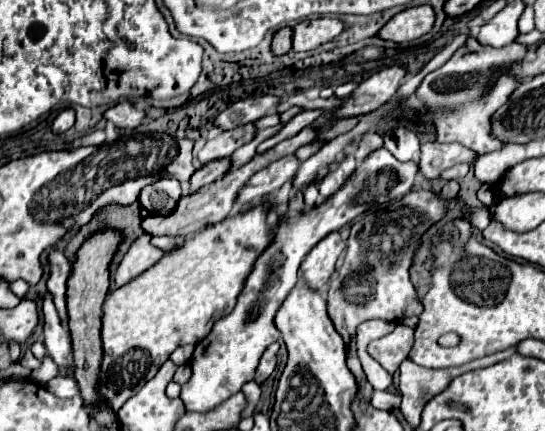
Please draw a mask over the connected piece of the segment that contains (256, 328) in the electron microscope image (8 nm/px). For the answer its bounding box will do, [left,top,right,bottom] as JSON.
[181,148,419,412]

